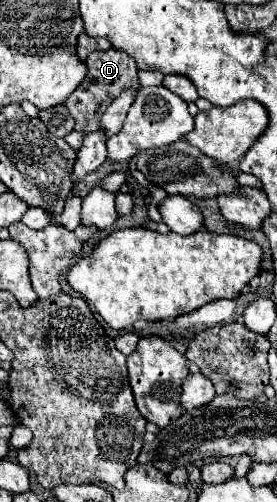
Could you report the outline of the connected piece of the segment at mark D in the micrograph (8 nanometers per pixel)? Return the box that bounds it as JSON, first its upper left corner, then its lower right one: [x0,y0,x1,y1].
[65,48,139,132]

